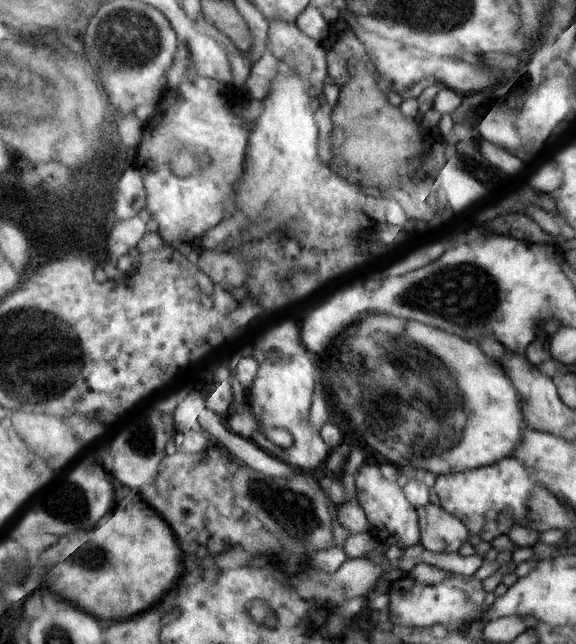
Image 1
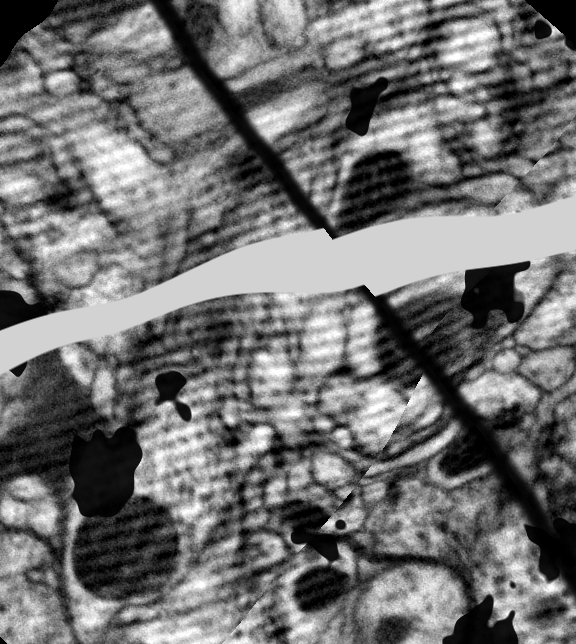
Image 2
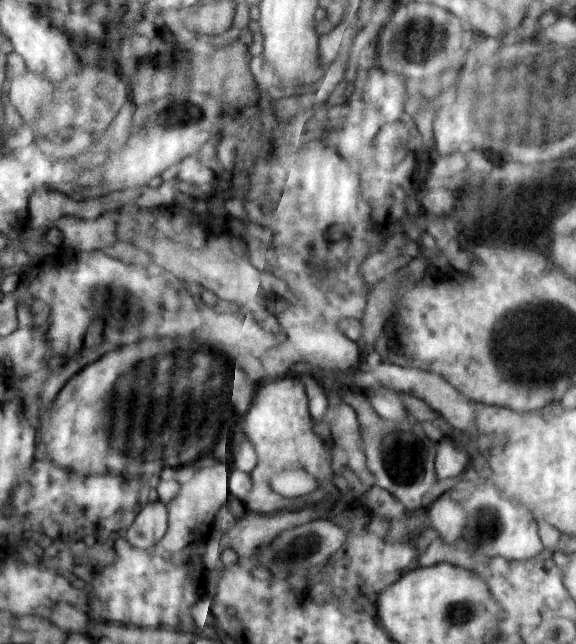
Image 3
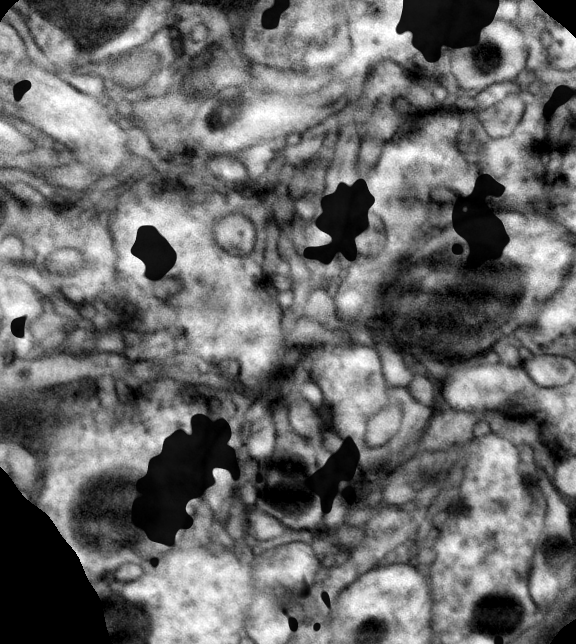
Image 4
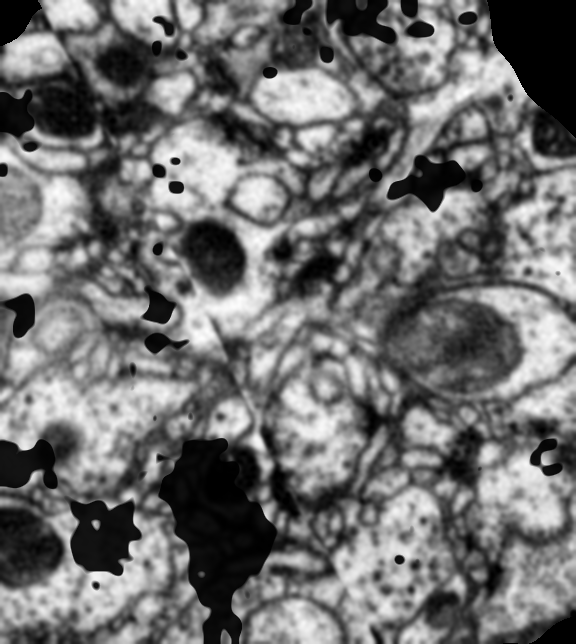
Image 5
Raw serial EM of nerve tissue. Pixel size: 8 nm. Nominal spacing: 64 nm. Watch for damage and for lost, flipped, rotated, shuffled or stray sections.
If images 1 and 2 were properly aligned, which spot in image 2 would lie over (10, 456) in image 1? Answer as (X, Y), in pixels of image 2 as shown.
(188, 634)

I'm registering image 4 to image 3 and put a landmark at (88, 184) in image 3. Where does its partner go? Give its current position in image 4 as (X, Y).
(341, 92)

